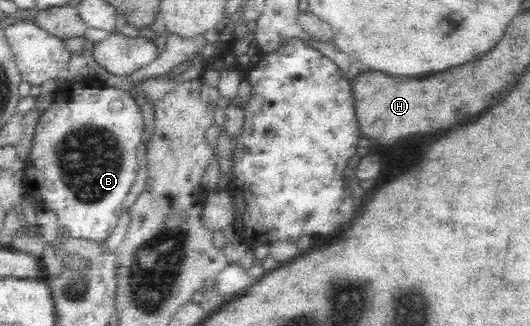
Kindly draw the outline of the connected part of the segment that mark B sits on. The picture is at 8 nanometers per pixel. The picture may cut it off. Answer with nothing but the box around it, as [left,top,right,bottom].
[28,78,144,241]

